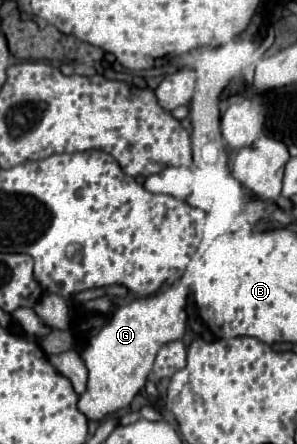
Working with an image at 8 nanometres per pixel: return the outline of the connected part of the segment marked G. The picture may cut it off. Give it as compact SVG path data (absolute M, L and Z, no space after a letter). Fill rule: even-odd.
M183 275L175 285L159 291L159 295L135 299L117 309L103 325L103 329L77 345L77 353L87 365L89 381L85 393L79 395L77 409L89 421L103 421L105 417L129 407L133 397L145 387L153 361L161 345L177 341L185 335L187 325L187 295L193 293L193 281Z

